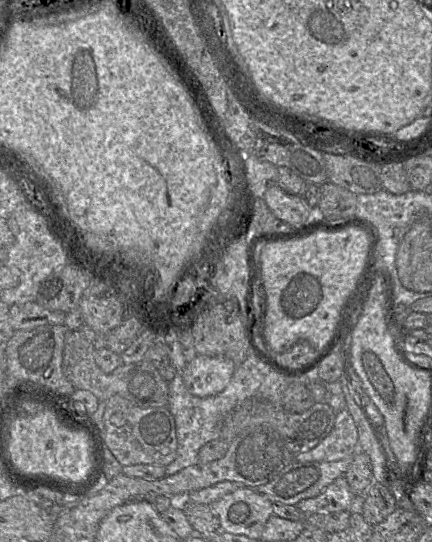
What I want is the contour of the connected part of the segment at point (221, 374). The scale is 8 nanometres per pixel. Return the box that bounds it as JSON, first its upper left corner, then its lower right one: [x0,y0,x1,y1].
[182,355,236,398]

